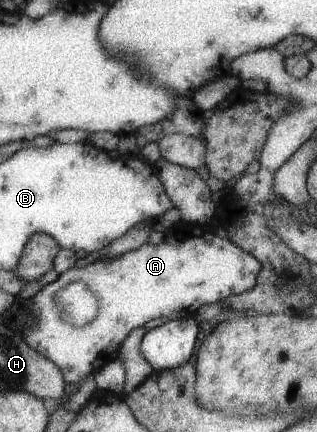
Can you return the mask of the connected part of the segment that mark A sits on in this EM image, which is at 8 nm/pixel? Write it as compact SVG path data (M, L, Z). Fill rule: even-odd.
M179 221L165 231L159 244L145 243L133 251L128 251L104 262L95 260L84 267L75 267L62 271L57 278L27 299L30 302L28 322L22 323L22 337L31 348L52 361L59 368L63 381L69 385L81 382L86 376L94 375L104 364L116 358L120 343L137 326L155 317L183 319L194 315L202 305L221 301L229 296L243 295L256 284L260 263L250 253L243 251L227 238L215 236L210 225L200 226ZM70 281L82 281L88 290L98 297L95 317L81 327L72 326L62 320L55 301L56 291Z

